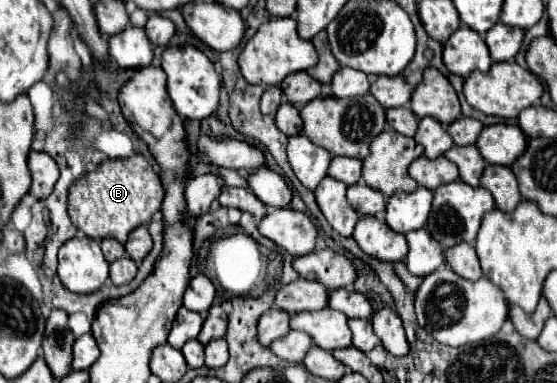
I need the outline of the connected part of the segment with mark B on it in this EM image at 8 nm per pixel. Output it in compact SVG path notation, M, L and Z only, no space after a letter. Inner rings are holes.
M131 155L125 159L117 159L117 161L107 159L99 165L97 171L87 173L83 179L79 179L69 189L69 217L71 217L73 225L77 229L81 229L87 237L101 241L105 259L109 263L113 263L111 265L113 285L131 283L137 275L137 265L149 255L149 251L153 247L151 235L145 227L137 227L137 225L147 223L153 217L153 213L161 209L161 201L163 201L163 187L161 187L159 175L147 163L147 159L143 155ZM107 237L113 237L113 239L107 239ZM117 239L121 243L127 241L125 247ZM121 257L125 257L125 259L121 259Z

